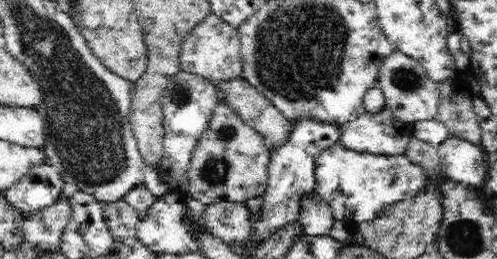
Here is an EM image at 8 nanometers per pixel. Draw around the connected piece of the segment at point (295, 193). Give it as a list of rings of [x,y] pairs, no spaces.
[[[302,115],[291,121],[287,137],[271,147],[268,165],[268,184],[264,196],[264,218],[256,224],[256,237],[267,235],[285,222],[298,218],[299,200],[303,194],[314,193],[316,187],[316,160],[328,148],[337,144],[344,126],[324,121],[316,115]]]

